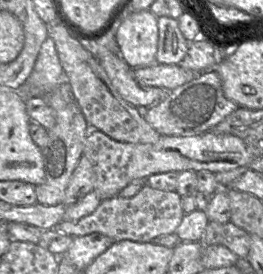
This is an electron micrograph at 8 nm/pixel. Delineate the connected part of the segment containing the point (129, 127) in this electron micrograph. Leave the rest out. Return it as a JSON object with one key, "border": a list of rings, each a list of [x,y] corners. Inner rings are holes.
{"border":[[[57,20],[54,24],[47,25],[48,35],[55,43],[67,81],[90,129],[99,130],[110,138],[125,143],[157,142],[161,135],[145,120],[143,110],[121,98],[99,60]]]}

